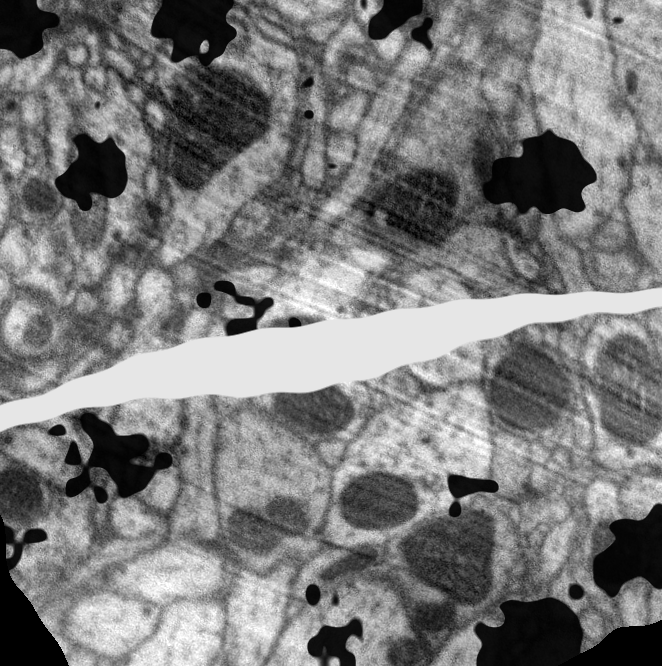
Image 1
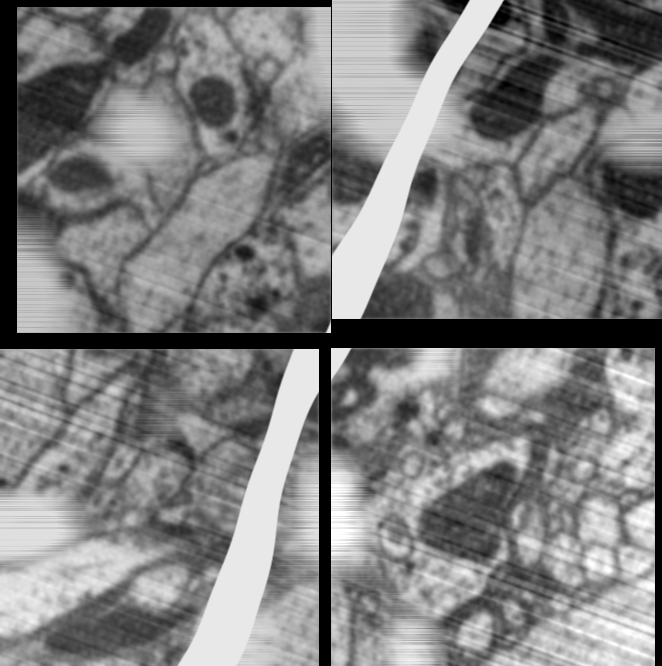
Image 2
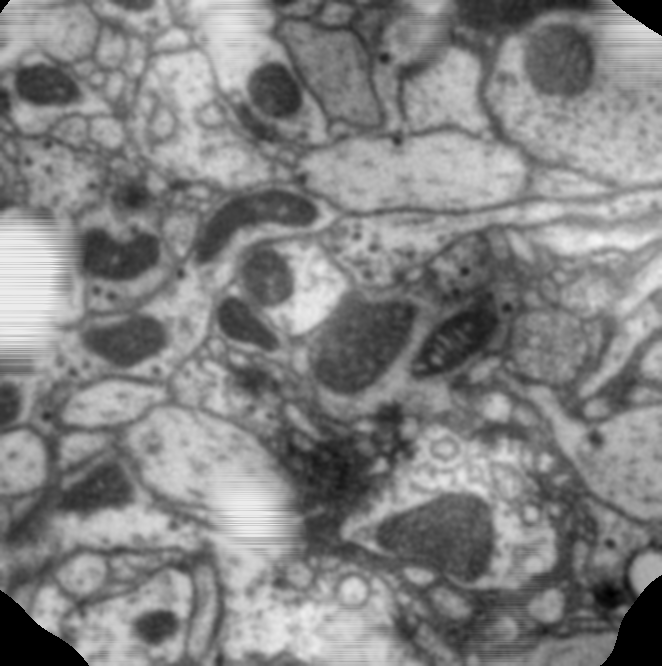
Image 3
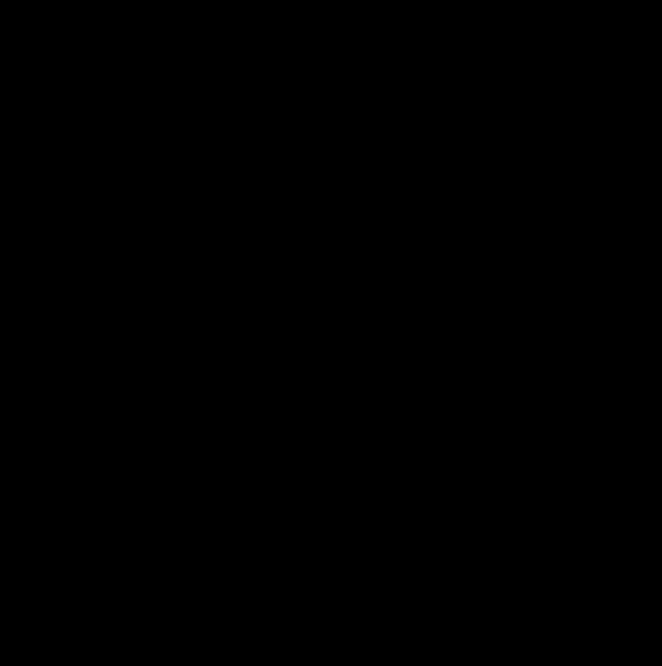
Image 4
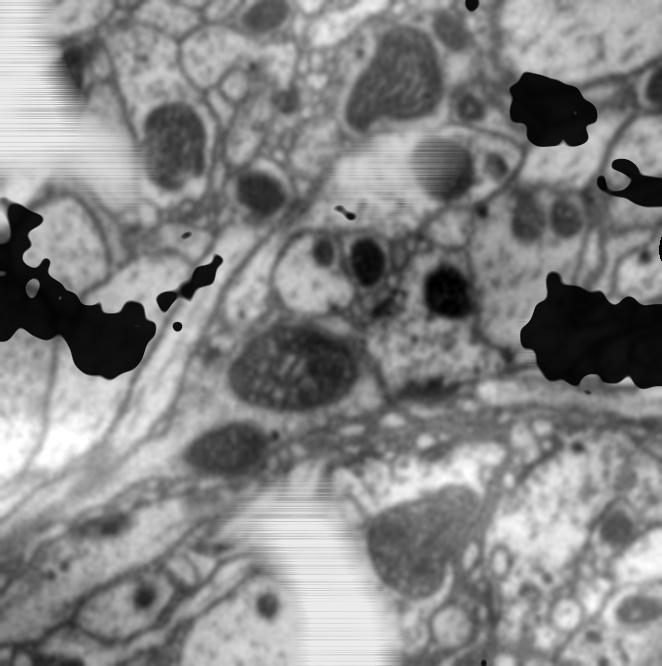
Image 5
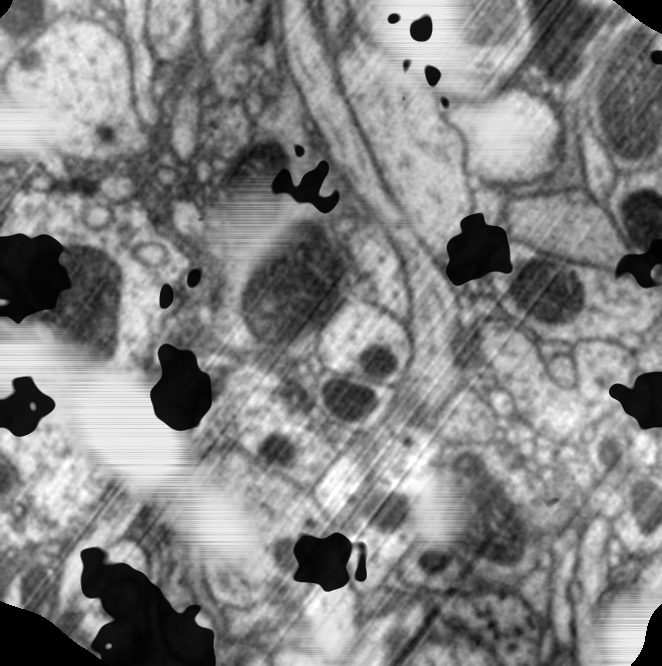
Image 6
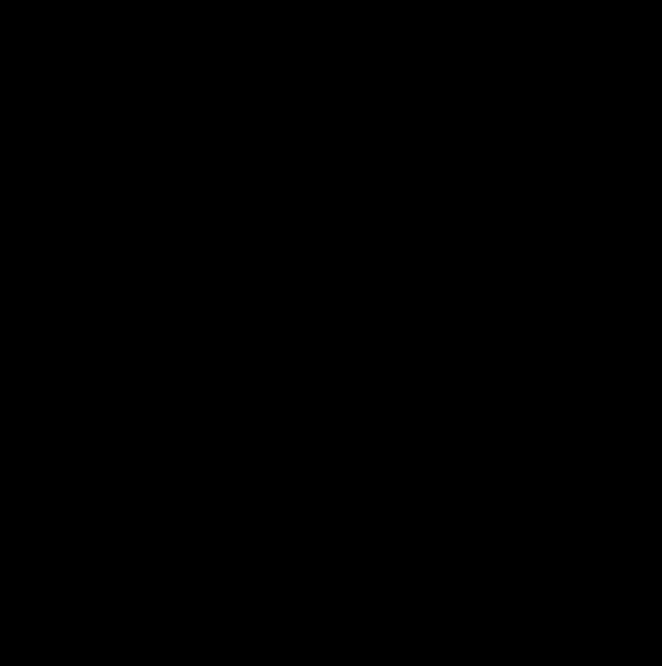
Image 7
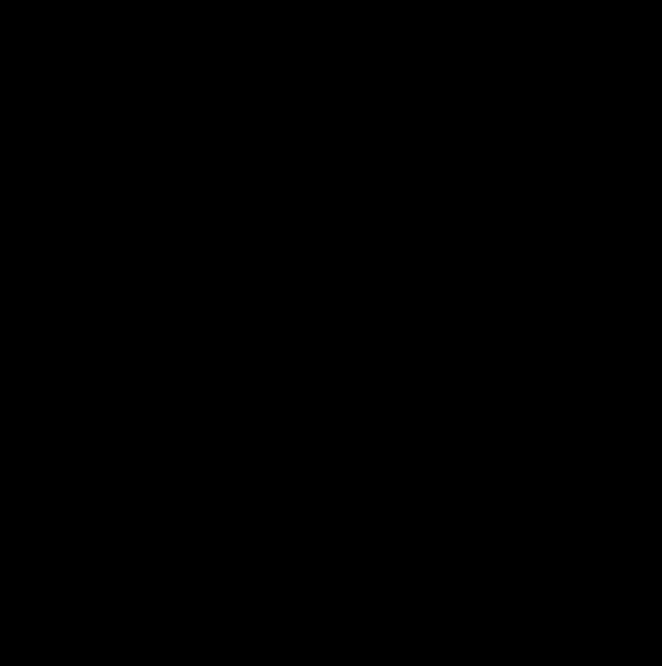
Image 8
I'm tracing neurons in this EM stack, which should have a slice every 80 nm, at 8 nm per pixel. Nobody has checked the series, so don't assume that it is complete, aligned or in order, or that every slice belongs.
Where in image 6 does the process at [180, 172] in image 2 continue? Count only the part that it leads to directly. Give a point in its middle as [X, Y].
[571, 224]

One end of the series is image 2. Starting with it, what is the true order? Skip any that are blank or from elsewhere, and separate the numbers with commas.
2, 3, 6, 5, 1

